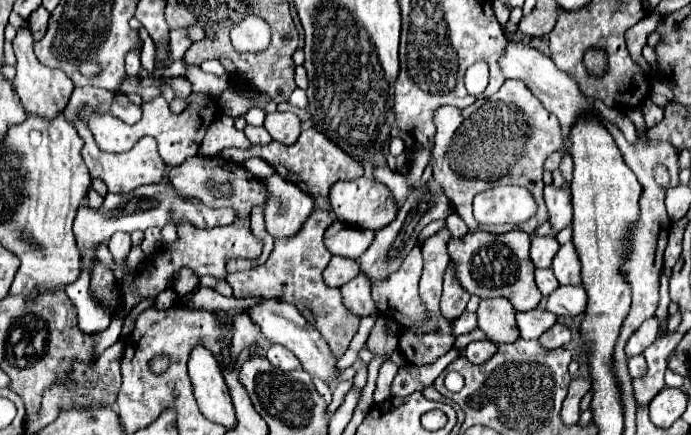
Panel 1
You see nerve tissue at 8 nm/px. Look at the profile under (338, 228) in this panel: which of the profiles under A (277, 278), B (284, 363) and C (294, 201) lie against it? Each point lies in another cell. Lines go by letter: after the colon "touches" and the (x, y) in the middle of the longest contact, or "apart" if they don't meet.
A: touches (323, 240)
B: apart
C: apart

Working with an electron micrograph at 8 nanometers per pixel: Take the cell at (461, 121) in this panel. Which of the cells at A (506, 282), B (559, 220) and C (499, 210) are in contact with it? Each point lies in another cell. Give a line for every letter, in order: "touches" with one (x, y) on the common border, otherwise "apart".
A: touches (501, 233)
B: touches (544, 203)
C: touches (506, 223)

